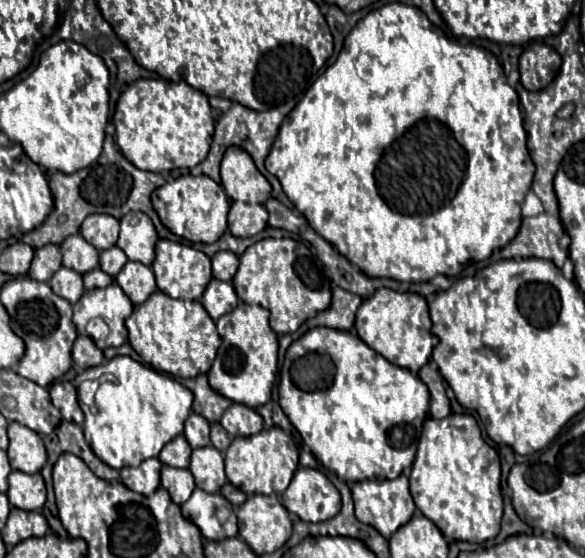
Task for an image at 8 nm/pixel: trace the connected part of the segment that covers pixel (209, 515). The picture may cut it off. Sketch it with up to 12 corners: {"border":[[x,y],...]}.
{"border":[[195,489],[181,505],[209,541],[237,537],[237,515],[221,493]]}

